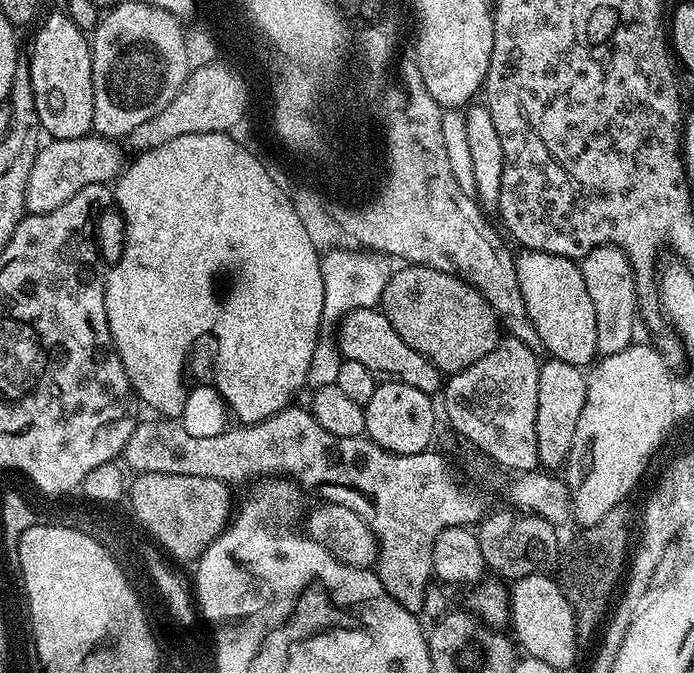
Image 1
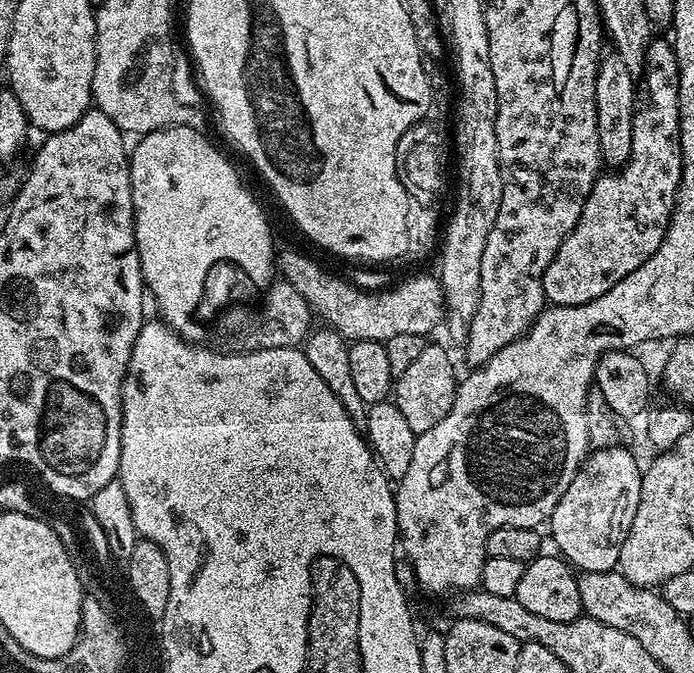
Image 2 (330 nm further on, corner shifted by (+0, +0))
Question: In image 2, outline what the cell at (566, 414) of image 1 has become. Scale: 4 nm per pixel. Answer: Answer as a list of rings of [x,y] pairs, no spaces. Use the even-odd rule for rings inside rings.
[[[624,446],[597,448],[589,451],[584,463],[574,474],[574,482],[566,486],[566,494],[554,506],[550,517],[552,540],[556,543],[555,551],[580,572],[610,572],[620,563],[622,542],[630,534],[634,514],[638,514],[638,502],[642,494],[642,464],[639,464]]]

